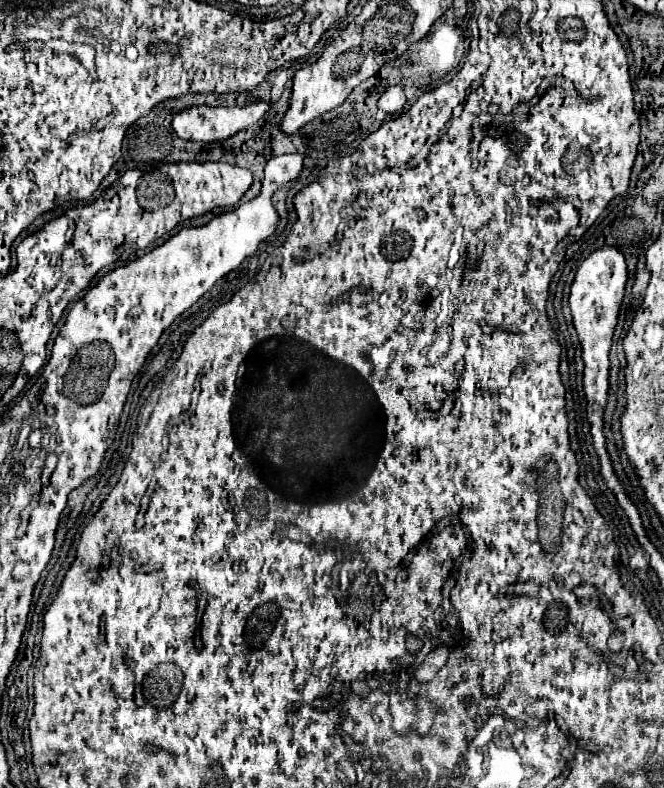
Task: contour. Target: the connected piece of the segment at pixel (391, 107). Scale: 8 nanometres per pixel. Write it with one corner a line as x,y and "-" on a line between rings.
399,86
387,88
379,98
379,110
387,114
397,114
403,110
403,106
405,106
405,96
403,96
403,88

